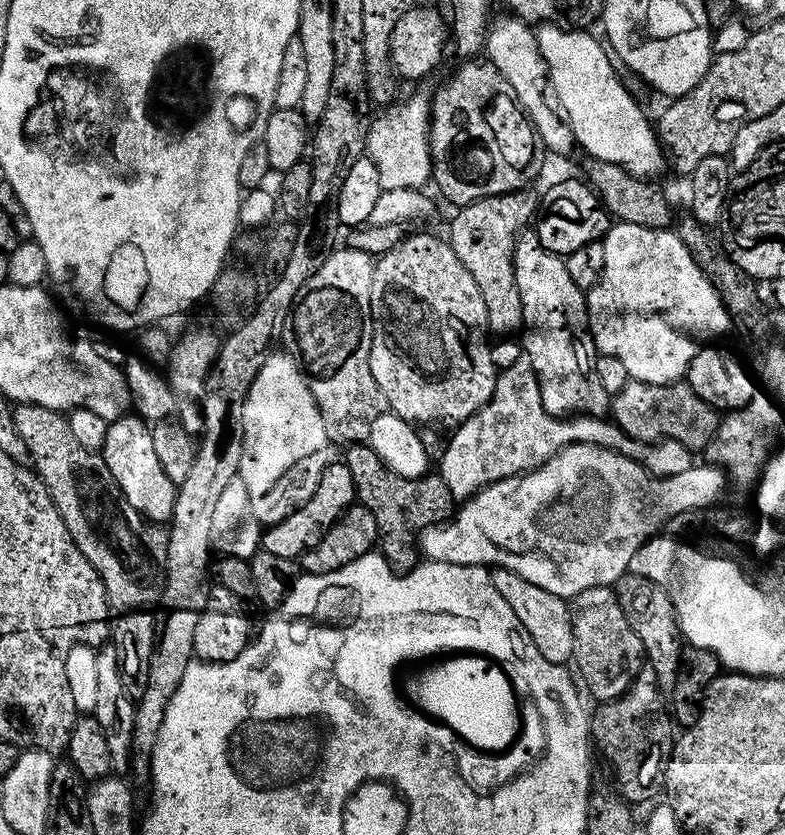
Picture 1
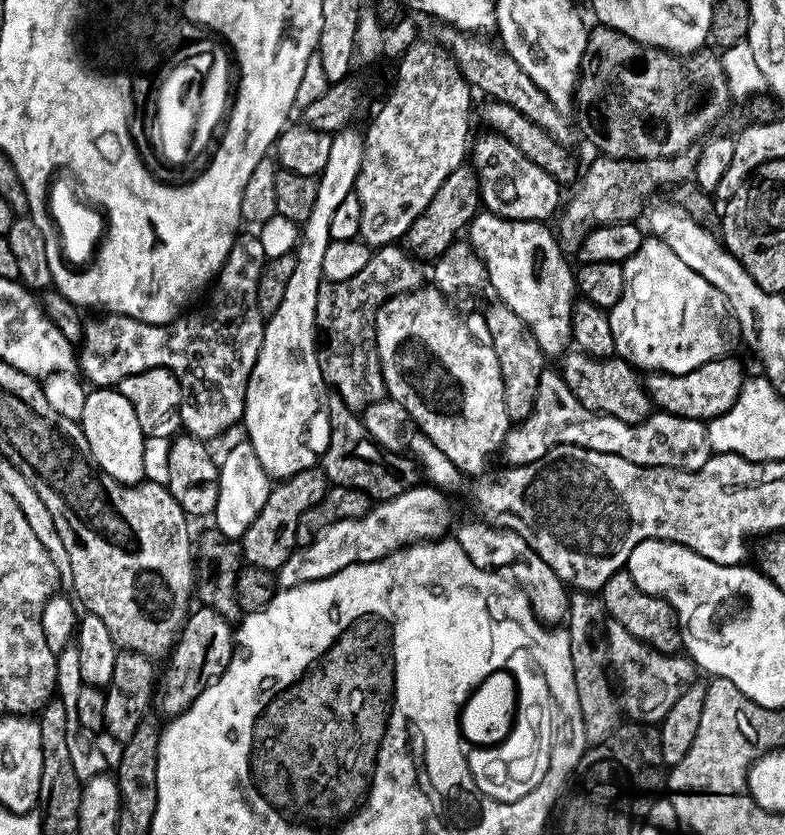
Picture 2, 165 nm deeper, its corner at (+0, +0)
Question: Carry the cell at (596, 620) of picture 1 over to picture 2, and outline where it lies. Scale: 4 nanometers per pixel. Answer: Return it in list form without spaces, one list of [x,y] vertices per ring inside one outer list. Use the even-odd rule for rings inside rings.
[[[615,622],[608,625],[608,663],[622,689],[622,708],[627,719],[649,726],[659,725],[666,718],[670,706],[674,705],[684,688],[698,676],[696,665],[687,655],[654,650],[634,638],[634,634],[626,630],[626,626]]]

